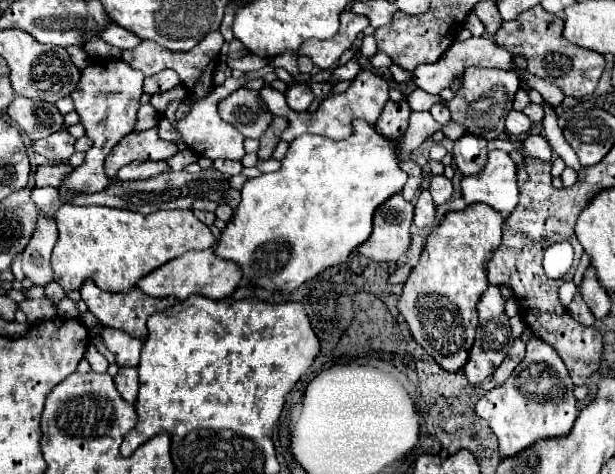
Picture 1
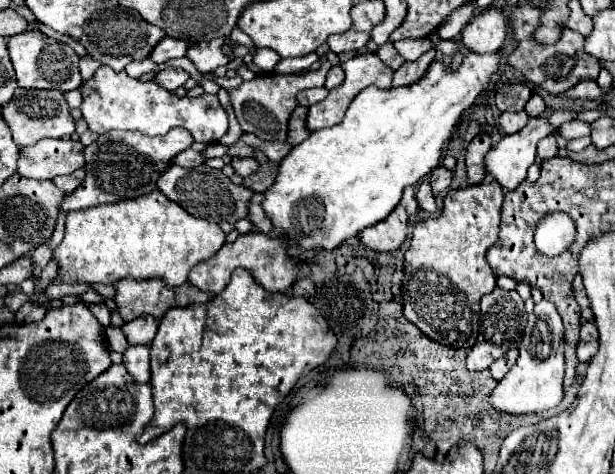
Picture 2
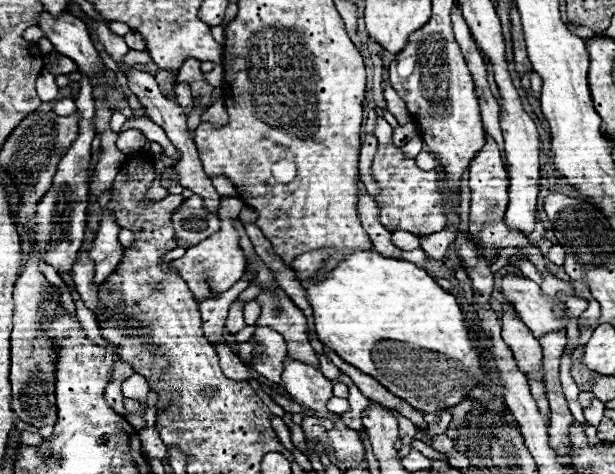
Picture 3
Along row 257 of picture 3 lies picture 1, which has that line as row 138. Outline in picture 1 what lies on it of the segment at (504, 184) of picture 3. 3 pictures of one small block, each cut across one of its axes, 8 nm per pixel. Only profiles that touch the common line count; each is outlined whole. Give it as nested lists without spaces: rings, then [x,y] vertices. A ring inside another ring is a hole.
[[[526,136],[524,138],[524,152],[526,152],[526,156],[540,158],[540,160],[552,158],[552,150],[542,136]]]

